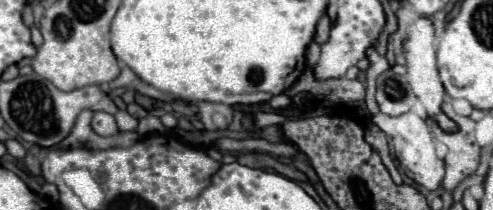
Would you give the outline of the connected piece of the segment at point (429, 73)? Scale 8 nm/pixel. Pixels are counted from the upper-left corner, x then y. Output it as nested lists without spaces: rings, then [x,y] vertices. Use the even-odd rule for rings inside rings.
[[[428,18],[416,20],[410,28],[410,32],[408,32],[408,40],[404,42],[404,54],[406,54],[406,62],[408,62],[406,78],[408,78],[408,84],[410,84],[412,92],[416,94],[416,98],[426,106],[428,116],[432,116],[444,130],[454,130],[454,122],[448,120],[440,110],[440,104],[442,104],[442,98],[444,98],[444,86],[438,78],[436,48],[438,48],[438,42],[434,38],[434,28],[432,28],[430,20]]]

